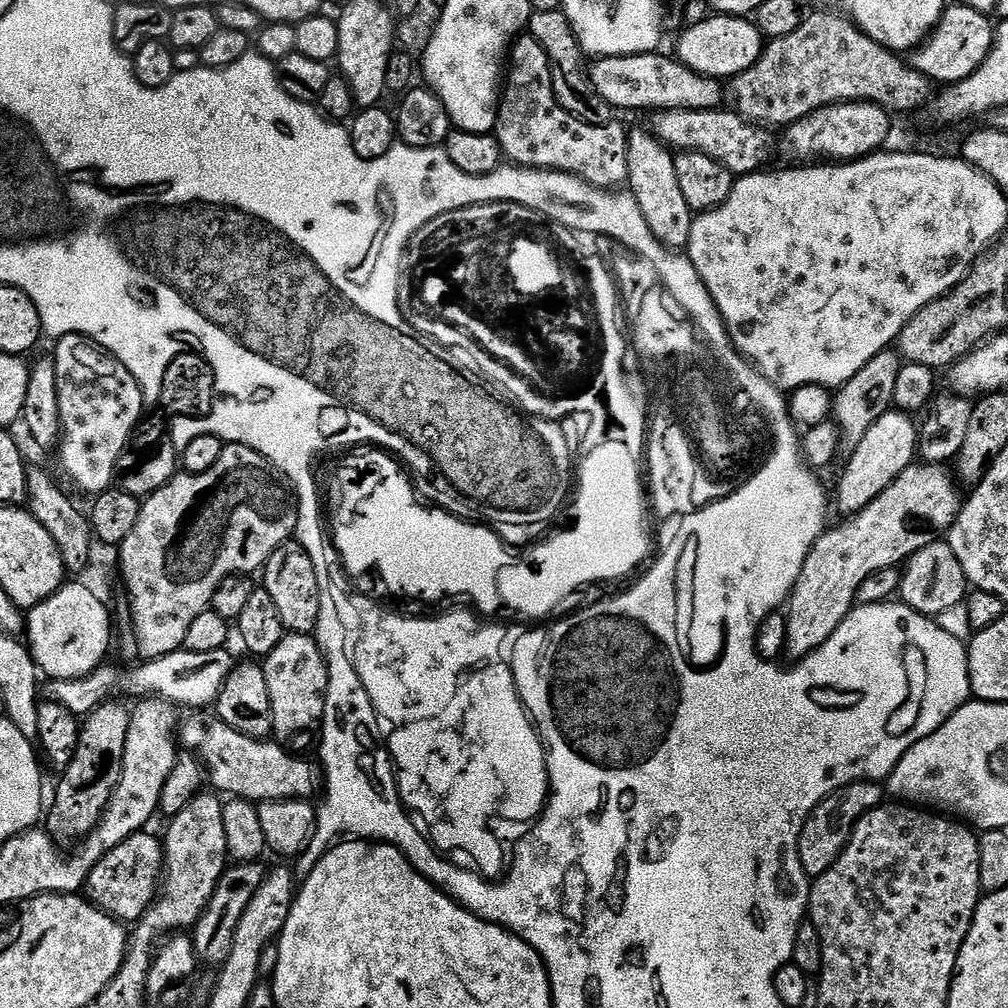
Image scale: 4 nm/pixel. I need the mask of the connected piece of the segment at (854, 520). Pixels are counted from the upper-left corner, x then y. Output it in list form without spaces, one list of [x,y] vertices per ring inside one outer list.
[[[914,462],[906,470],[902,470],[902,474],[896,476],[894,482],[890,482],[890,486],[886,486],[886,490],[882,490],[882,494],[878,494],[878,498],[874,498],[874,502],[870,502],[870,506],[866,506],[860,512],[855,512],[853,516],[841,519],[840,525],[837,528],[829,527],[823,532],[817,540],[812,541],[812,549],[810,554],[806,554],[806,562],[802,562],[802,570],[798,574],[796,584],[792,588],[792,594],[786,601],[786,615],[784,616],[784,622],[786,624],[786,638],[784,642],[784,651],[788,656],[792,655],[793,661],[799,661],[804,659],[805,656],[811,654],[812,651],[818,650],[820,646],[834,632],[837,630],[839,624],[848,616],[848,613],[854,607],[854,601],[856,598],[856,591],[858,586],[862,586],[862,582],[866,582],[866,578],[870,578],[870,574],[875,572],[883,572],[885,568],[896,568],[903,565],[911,556],[918,550],[922,550],[922,546],[931,544],[933,540],[937,539],[945,530],[951,528],[952,523],[956,520],[956,516],[960,513],[962,507],[962,496],[956,493],[957,485],[954,483],[954,476],[951,471],[948,472],[945,469],[945,465],[941,464],[926,464],[923,462]]]

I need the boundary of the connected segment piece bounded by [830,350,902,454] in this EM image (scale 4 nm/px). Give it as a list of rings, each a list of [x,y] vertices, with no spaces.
[[[885,350],[879,352],[850,382],[846,382],[841,388],[835,389],[834,399],[832,401],[831,419],[834,421],[840,434],[840,448],[845,453],[851,454],[858,442],[882,418],[889,412],[894,404],[894,386],[898,386],[898,374],[902,367],[902,360],[895,351]]]

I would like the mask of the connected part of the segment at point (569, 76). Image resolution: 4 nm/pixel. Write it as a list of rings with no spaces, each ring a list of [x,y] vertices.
[[[563,11],[533,12],[530,24],[533,29],[536,27],[534,35],[537,42],[551,46],[547,51],[551,60],[553,92],[557,102],[570,114],[588,124],[607,125],[613,119],[614,109],[596,93],[592,81],[588,79],[586,64],[580,61],[581,53],[573,43],[572,27],[568,25]]]

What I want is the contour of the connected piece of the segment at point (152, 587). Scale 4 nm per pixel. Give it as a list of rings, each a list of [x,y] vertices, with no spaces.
[[[225,443],[222,458],[218,458],[210,470],[197,476],[177,474],[151,493],[140,505],[134,530],[130,530],[118,546],[118,576],[124,579],[139,659],[144,662],[160,659],[183,649],[190,622],[194,622],[198,614],[209,611],[214,590],[222,586],[225,578],[259,573],[270,554],[293,539],[297,511],[298,504],[289,485],[277,475],[268,459],[241,444]]]

